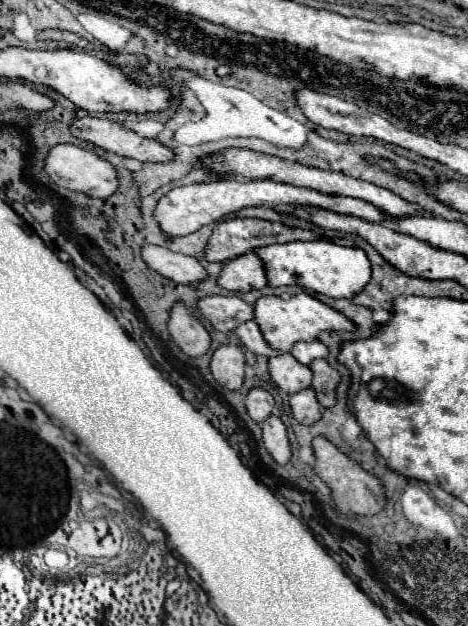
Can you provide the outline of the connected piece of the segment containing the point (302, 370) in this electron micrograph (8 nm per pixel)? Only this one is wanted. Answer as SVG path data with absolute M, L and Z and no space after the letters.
M291 354L269 358L269 372L273 382L287 394L301 392L303 388L309 388L313 382L311 368L305 364L299 364Z

